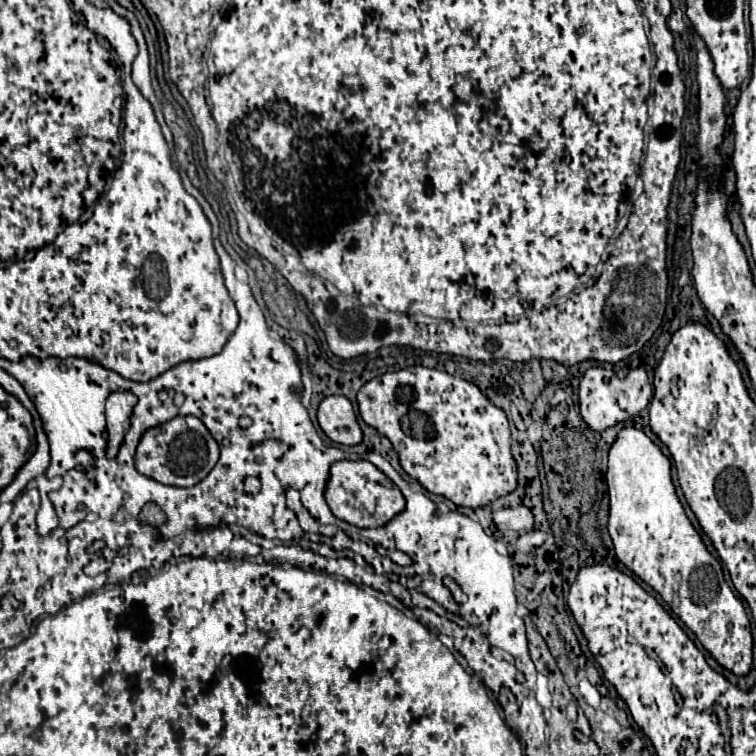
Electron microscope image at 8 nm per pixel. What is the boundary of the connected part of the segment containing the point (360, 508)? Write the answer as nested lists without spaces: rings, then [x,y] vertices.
[[[364,459],[336,461],[330,467],[324,499],[338,519],[356,527],[380,527],[388,523],[396,513],[400,513],[400,509],[404,509],[404,497],[400,489],[396,489],[396,485],[380,469]]]

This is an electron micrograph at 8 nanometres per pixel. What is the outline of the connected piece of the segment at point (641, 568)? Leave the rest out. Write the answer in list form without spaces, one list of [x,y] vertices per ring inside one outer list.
[[[626,427],[610,449],[606,483],[610,491],[608,533],[618,561],[666,601],[724,669],[734,675],[748,675],[754,645],[748,615],[742,601],[728,587],[722,565],[708,553],[686,517],[672,485],[668,457],[642,431]]]

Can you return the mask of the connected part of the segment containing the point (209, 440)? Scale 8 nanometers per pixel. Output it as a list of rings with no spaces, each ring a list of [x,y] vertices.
[[[174,417],[148,429],[136,449],[136,469],[158,483],[174,487],[192,487],[200,483],[218,461],[218,443],[196,417]]]

